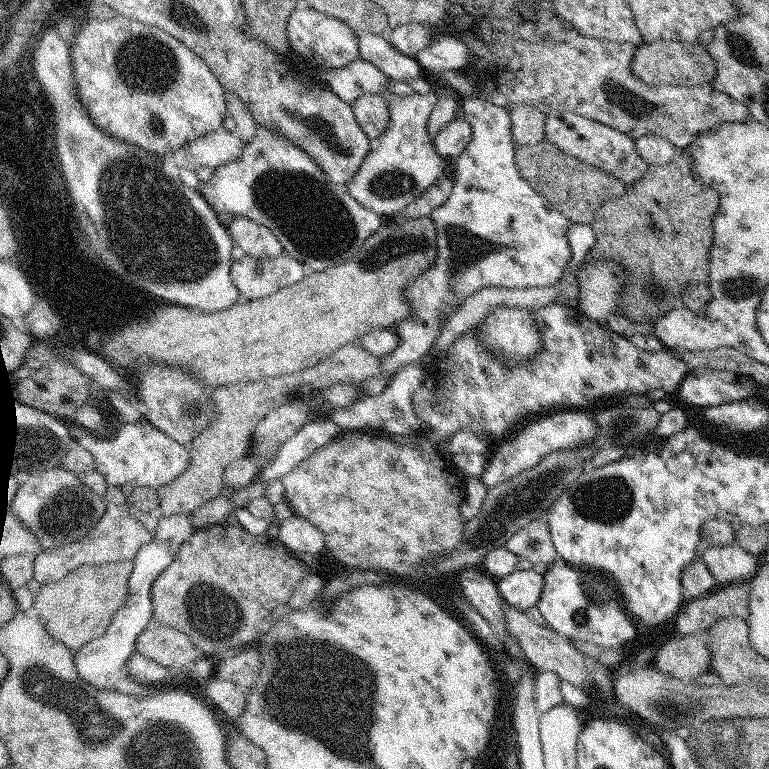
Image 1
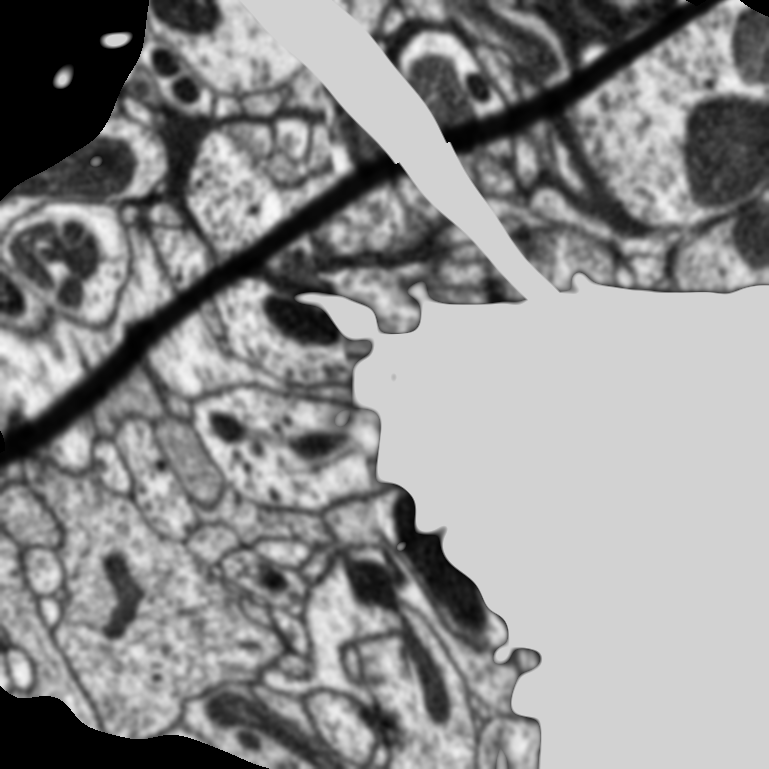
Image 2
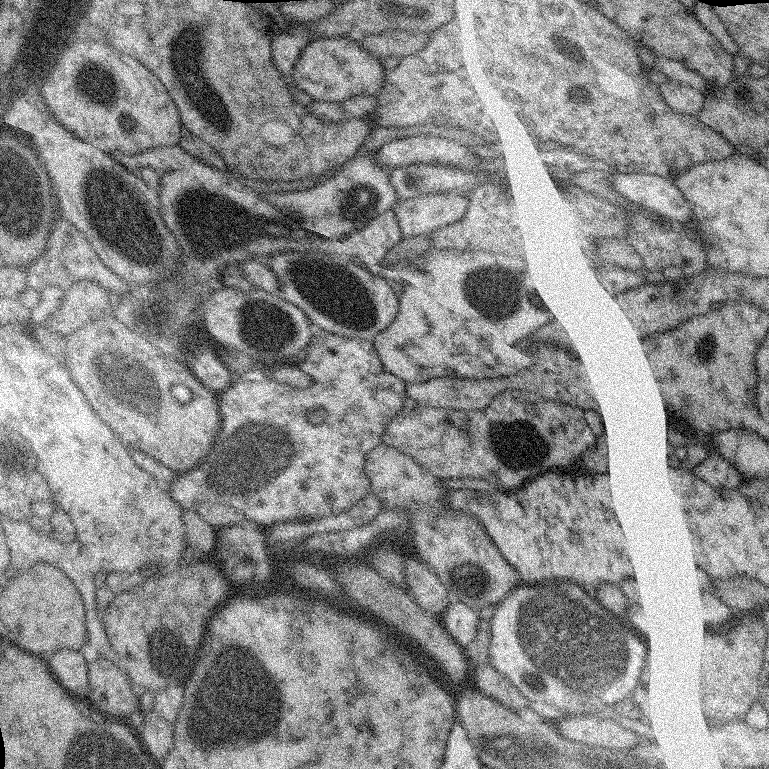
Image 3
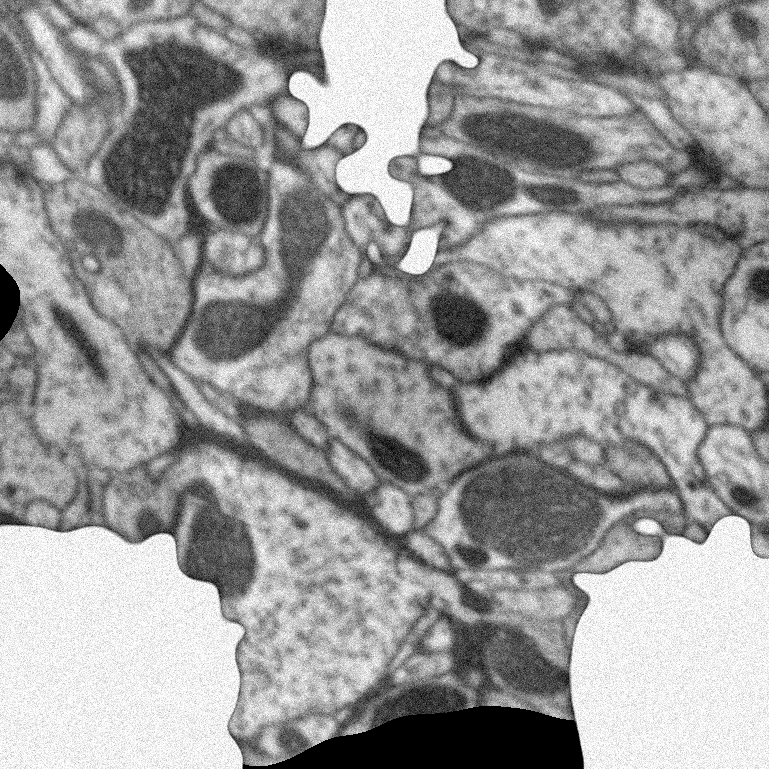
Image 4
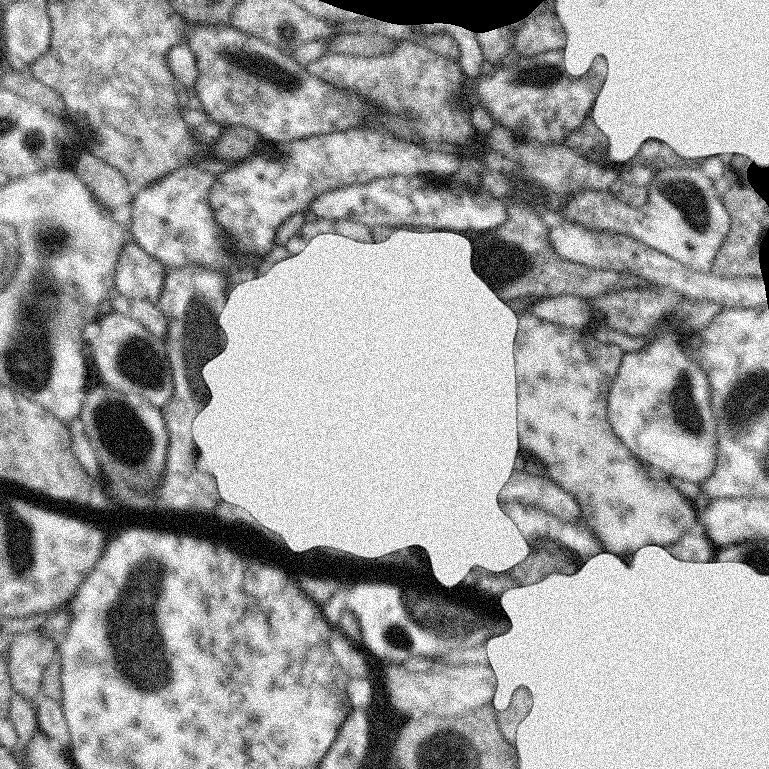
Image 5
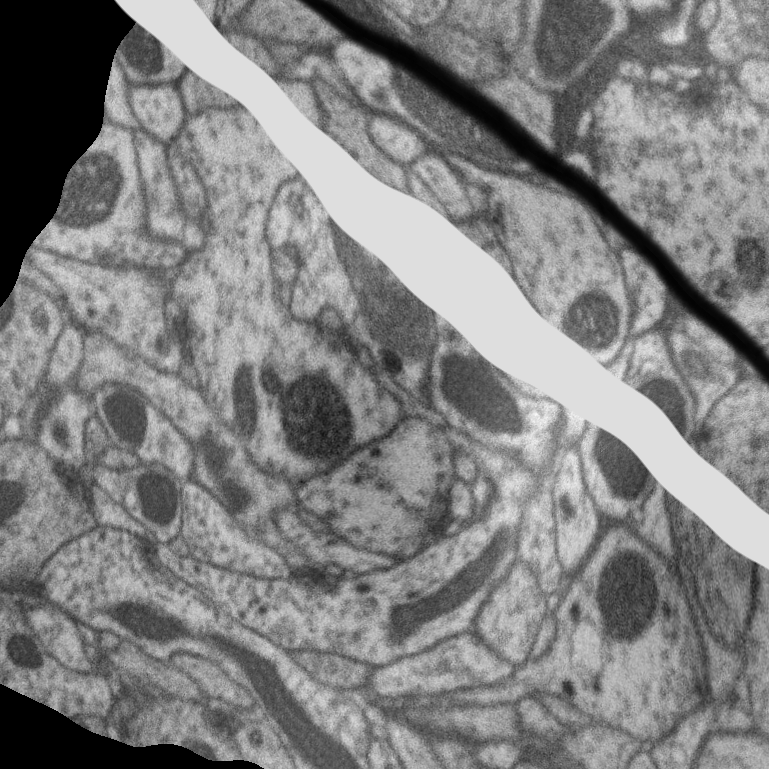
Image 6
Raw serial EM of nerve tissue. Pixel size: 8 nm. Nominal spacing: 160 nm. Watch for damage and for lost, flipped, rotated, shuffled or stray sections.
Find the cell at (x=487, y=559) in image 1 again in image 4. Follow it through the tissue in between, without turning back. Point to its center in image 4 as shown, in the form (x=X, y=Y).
(x=358, y=475)

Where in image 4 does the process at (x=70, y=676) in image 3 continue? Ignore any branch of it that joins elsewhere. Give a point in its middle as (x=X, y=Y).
(x=43, y=521)

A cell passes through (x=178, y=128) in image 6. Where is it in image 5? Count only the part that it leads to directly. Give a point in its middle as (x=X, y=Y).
(x=728, y=522)

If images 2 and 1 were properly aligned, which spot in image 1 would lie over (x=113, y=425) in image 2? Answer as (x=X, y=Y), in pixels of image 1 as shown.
(x=662, y=181)

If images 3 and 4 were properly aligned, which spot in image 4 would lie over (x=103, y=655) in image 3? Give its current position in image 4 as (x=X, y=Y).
(x=93, y=519)

